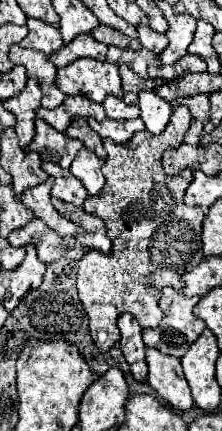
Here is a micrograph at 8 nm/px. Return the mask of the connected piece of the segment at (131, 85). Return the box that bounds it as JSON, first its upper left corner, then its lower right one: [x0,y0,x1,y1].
[120,65,146,103]

